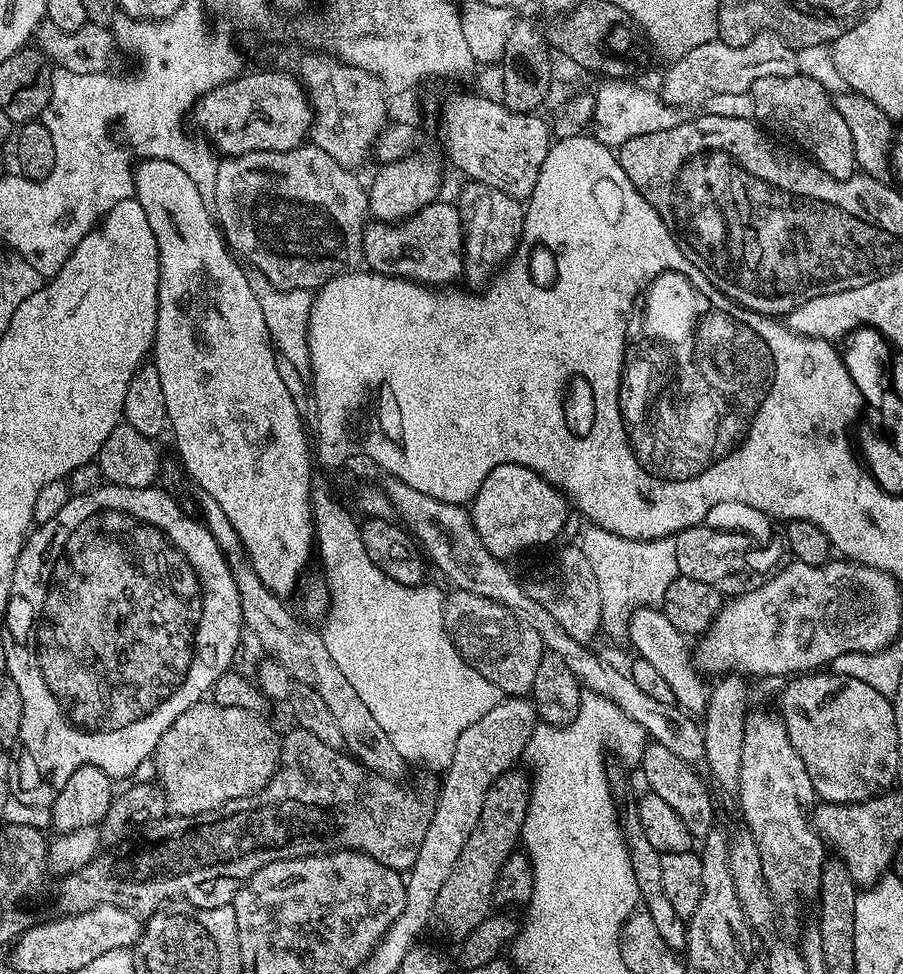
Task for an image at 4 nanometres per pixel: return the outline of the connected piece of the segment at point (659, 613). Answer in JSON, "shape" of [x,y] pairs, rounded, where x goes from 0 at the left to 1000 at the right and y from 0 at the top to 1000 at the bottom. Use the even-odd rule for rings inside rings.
{"shape":[[[730,623],[707,625],[695,636],[693,653],[694,656],[700,656],[700,661],[704,664],[703,672],[722,681],[738,695],[742,708],[746,708],[749,726],[767,737],[779,736],[784,727],[785,703],[780,703],[781,695],[772,687],[763,658],[751,647],[746,647],[746,643],[742,643],[742,634],[738,634],[735,627]]]}

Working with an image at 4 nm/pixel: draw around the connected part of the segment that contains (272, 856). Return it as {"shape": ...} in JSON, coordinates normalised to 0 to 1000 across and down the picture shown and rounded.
{"shape":[[[331,745],[324,746],[324,752],[313,753],[310,765],[310,785],[306,789],[301,801],[293,809],[287,813],[279,814],[278,817],[269,817],[262,821],[250,823],[245,830],[238,830],[236,834],[225,834],[218,838],[193,838],[174,842],[172,846],[165,846],[154,856],[147,857],[141,864],[127,868],[126,874],[115,873],[111,878],[105,879],[99,887],[91,889],[91,893],[79,895],[75,899],[65,900],[66,909],[62,912],[62,928],[66,931],[65,935],[71,938],[81,936],[94,936],[102,934],[110,928],[121,928],[138,932],[152,938],[167,938],[174,935],[175,930],[181,924],[186,924],[189,920],[205,920],[207,927],[214,932],[247,932],[256,929],[257,921],[268,911],[271,903],[275,903],[290,889],[295,889],[300,883],[320,883],[331,879],[351,879],[354,875],[370,875],[379,871],[389,871],[406,877],[423,889],[436,892],[437,895],[447,897],[458,889],[463,881],[463,873],[467,873],[467,860],[472,860],[472,848],[476,848],[478,839],[478,825],[470,822],[461,813],[455,813],[452,809],[446,809],[446,804],[430,801],[416,793],[406,792],[398,780],[391,778],[384,771],[373,770],[352,762],[348,754],[334,749]]]}

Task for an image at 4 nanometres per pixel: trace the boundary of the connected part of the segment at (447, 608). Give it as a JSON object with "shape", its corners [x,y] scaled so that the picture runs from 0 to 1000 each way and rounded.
{"shape":[[[507,607],[499,611],[492,617],[492,642],[509,675],[534,696],[547,700],[559,716],[584,716],[591,704],[591,692],[596,692],[596,680],[600,680],[605,668],[596,647],[543,614]]]}

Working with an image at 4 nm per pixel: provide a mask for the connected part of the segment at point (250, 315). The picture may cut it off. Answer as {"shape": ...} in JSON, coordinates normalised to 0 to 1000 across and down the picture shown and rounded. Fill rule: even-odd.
{"shape":[[[163,162],[154,165],[155,169],[150,169],[148,180],[146,183],[146,191],[148,194],[148,203],[157,211],[157,216],[162,216],[162,228],[166,228],[166,236],[171,236],[171,244],[175,248],[175,265],[177,266],[177,289],[175,290],[175,326],[173,328],[173,351],[168,355],[166,362],[167,369],[175,380],[175,389],[179,392],[179,406],[184,408],[184,421],[186,422],[186,435],[188,436],[188,444],[195,447],[195,463],[194,467],[197,469],[199,476],[206,486],[207,492],[214,498],[224,500],[229,506],[234,508],[246,520],[247,527],[255,534],[255,540],[259,540],[259,544],[264,548],[264,552],[268,552],[268,561],[272,565],[275,575],[281,581],[281,589],[286,589],[286,593],[290,593],[292,601],[298,604],[306,612],[311,614],[319,614],[319,611],[327,606],[328,603],[333,603],[332,590],[337,587],[337,582],[341,579],[341,574],[347,574],[348,571],[348,543],[346,540],[346,486],[348,484],[348,468],[343,463],[343,448],[337,445],[337,435],[332,432],[332,419],[328,416],[328,411],[323,408],[323,402],[319,399],[319,394],[315,391],[315,386],[310,383],[311,375],[308,373],[308,362],[301,356],[301,348],[297,345],[295,339],[295,326],[290,326],[290,314],[286,314],[286,306],[281,306],[281,298],[277,298],[277,290],[275,289],[275,279],[268,274],[267,268],[255,258],[251,251],[248,248],[248,239],[244,237],[240,227],[237,225],[236,215],[233,213],[231,206],[224,203],[224,199],[219,195],[219,191],[215,191],[215,186],[210,184],[210,179],[206,179],[206,175],[202,175],[202,170],[193,170],[193,166],[187,164],[166,164]]]}

